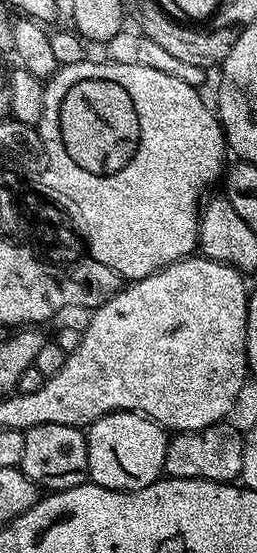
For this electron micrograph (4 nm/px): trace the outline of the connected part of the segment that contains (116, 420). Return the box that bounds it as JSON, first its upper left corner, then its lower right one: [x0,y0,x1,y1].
[87,410,169,490]

